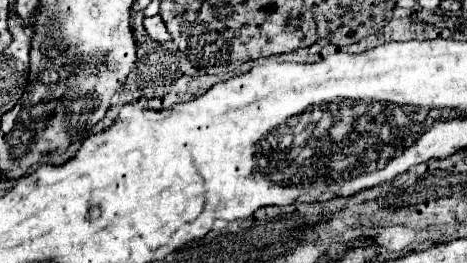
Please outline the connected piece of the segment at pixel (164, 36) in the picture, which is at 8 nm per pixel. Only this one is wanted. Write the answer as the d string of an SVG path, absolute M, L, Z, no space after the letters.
M161 16L145 18L145 30L151 36L151 40L155 40L155 42L167 42L167 40L171 40L171 36L169 36L169 32L167 32Z

